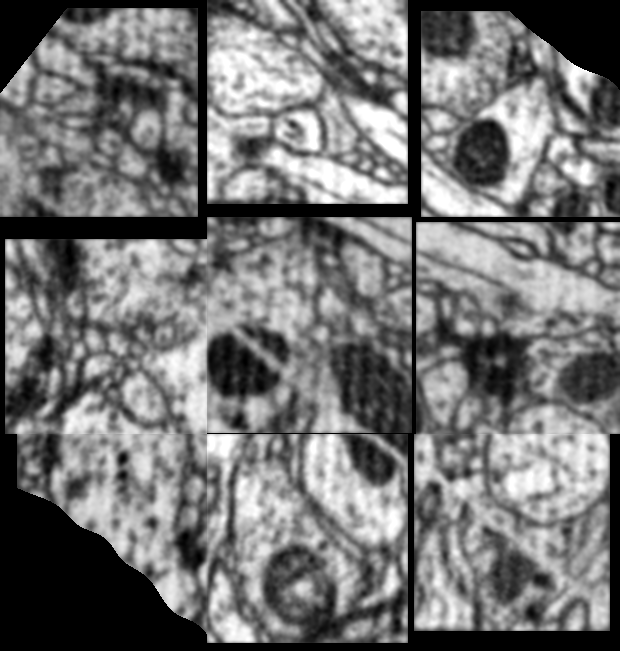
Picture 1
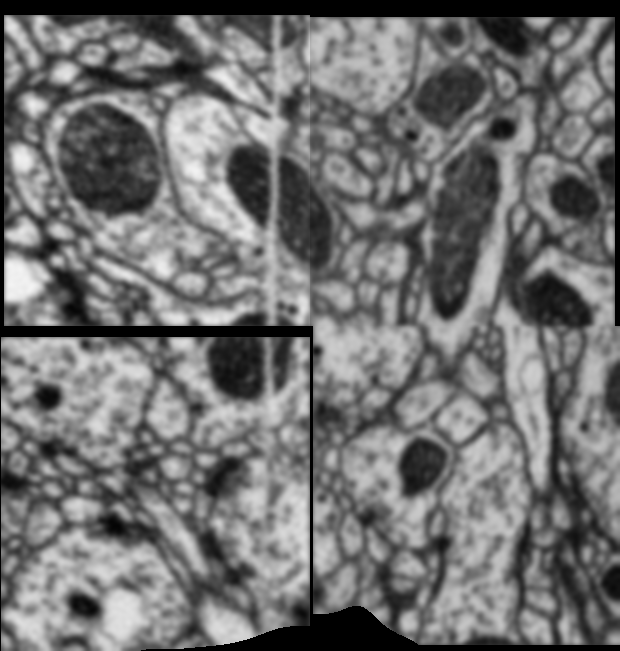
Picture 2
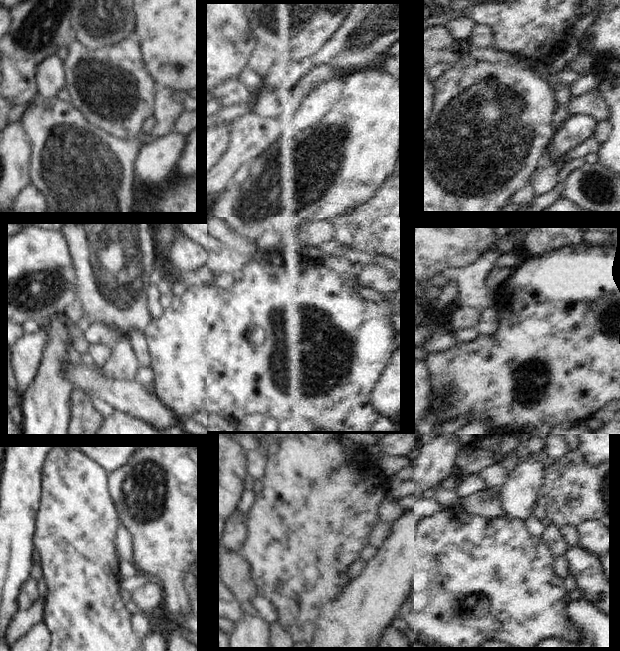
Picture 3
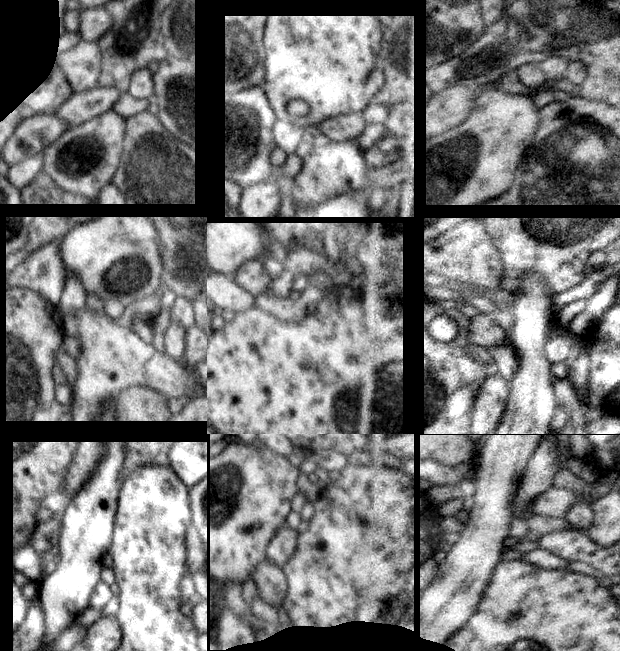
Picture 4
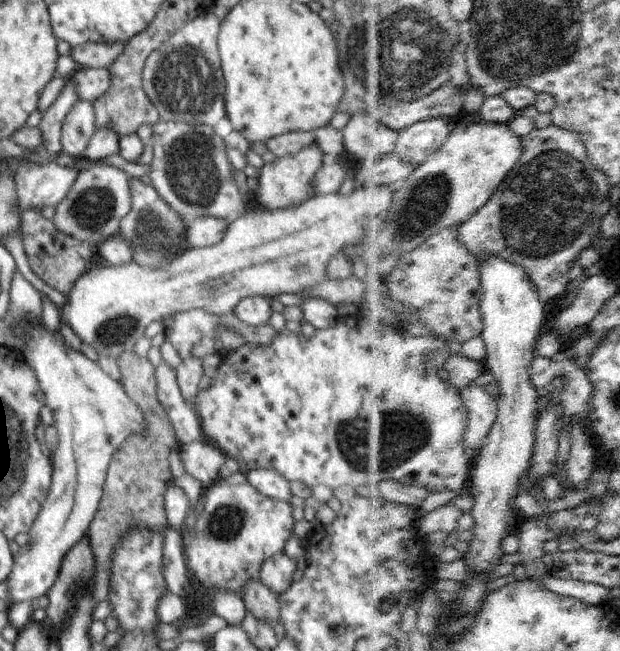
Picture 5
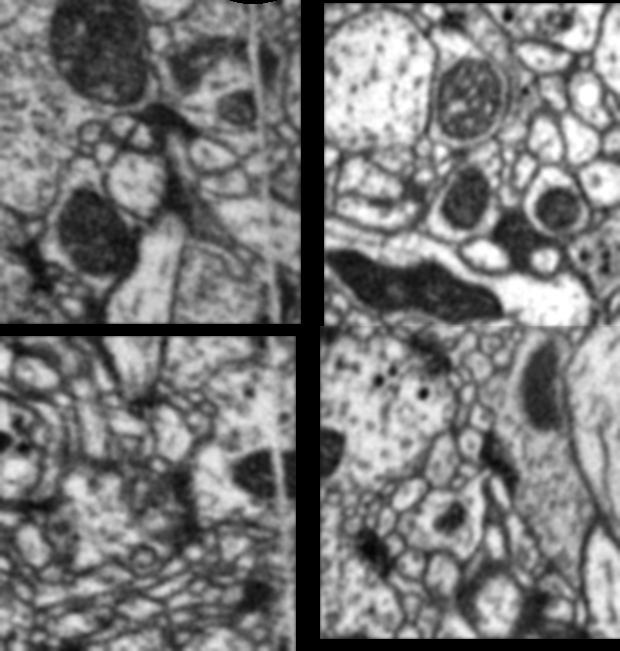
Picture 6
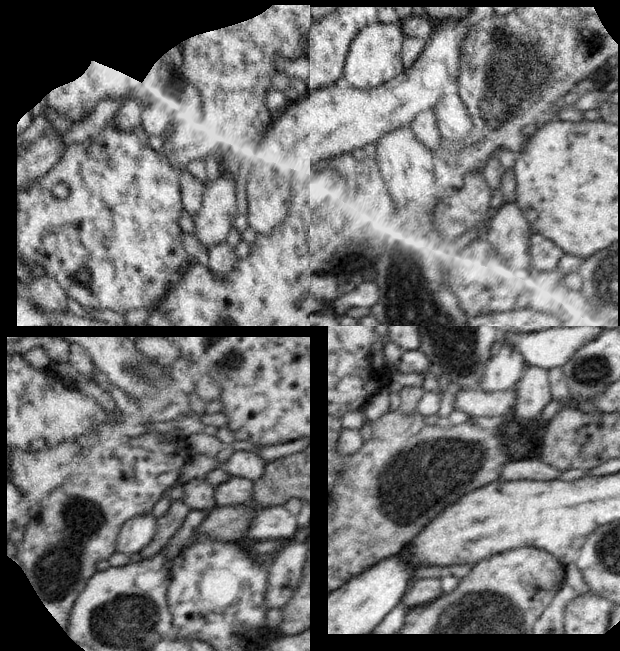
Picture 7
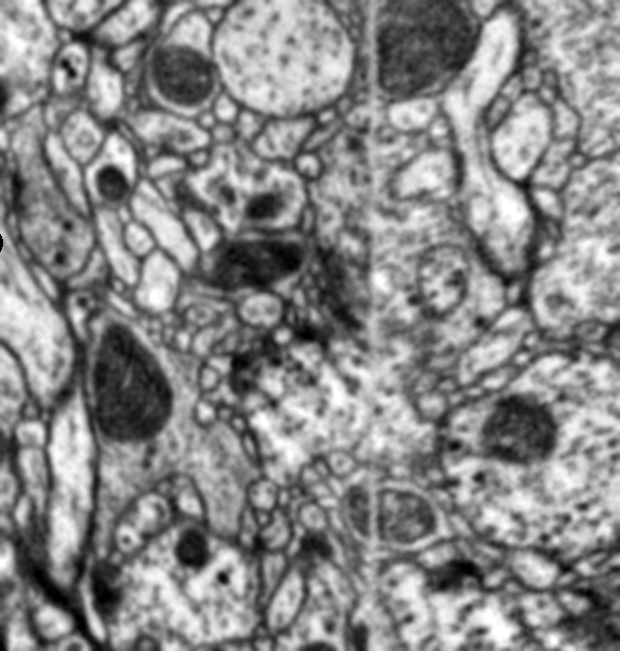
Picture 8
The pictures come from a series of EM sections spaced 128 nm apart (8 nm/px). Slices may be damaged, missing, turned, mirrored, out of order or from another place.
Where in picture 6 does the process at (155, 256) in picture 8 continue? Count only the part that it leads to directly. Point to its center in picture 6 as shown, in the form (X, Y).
(485, 254)

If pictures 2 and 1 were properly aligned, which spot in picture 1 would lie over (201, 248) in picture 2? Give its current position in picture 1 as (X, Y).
(288, 461)

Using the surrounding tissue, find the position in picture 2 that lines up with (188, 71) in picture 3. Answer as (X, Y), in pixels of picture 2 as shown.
(367, 89)

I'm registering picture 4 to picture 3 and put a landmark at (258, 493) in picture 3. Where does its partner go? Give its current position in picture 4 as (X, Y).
(309, 522)

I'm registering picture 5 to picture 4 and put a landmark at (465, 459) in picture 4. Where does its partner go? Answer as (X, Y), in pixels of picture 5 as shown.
(458, 484)

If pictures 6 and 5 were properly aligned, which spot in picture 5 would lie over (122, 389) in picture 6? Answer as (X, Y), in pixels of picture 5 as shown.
(524, 344)

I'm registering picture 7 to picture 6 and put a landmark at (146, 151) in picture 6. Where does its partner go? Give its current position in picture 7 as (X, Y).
(408, 63)

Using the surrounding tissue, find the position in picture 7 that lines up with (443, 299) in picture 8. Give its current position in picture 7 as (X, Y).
(297, 198)

